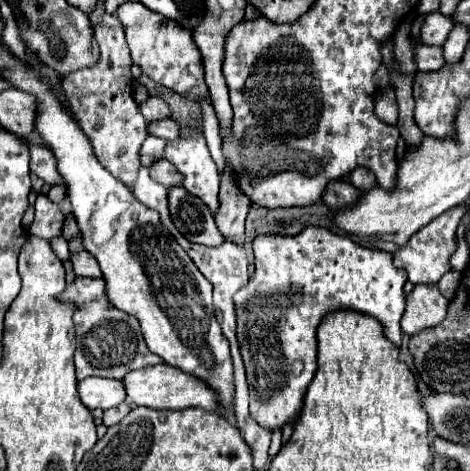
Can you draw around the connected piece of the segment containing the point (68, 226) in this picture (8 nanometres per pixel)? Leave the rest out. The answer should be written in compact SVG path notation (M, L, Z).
M67 213L65 221L63 221L63 237L69 241L75 235L79 235L79 229L75 225L75 217L71 217L71 213Z

